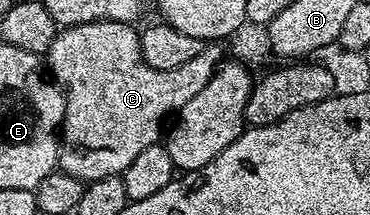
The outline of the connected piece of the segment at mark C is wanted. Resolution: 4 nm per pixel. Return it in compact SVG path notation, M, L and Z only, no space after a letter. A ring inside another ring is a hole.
M93 21L71 25L54 36L50 49L44 55L53 80L62 86L66 95L66 114L60 130L58 169L78 177L83 183L121 175L128 163L132 163L132 159L136 159L136 155L144 151L144 147L159 144L164 133L162 120L166 113L177 114L184 103L188 103L188 99L192 99L192 95L196 95L204 87L204 83L208 83L224 57L221 49L223 46L210 43L200 55L196 55L196 59L188 59L188 63L172 67L172 71L156 71L148 67L148 63L144 63L140 55L139 30L134 28L129 21Z

